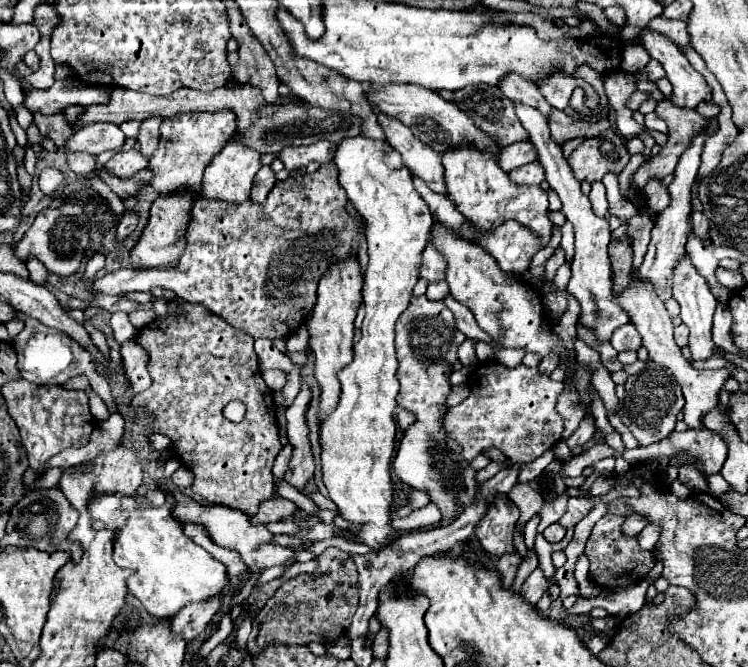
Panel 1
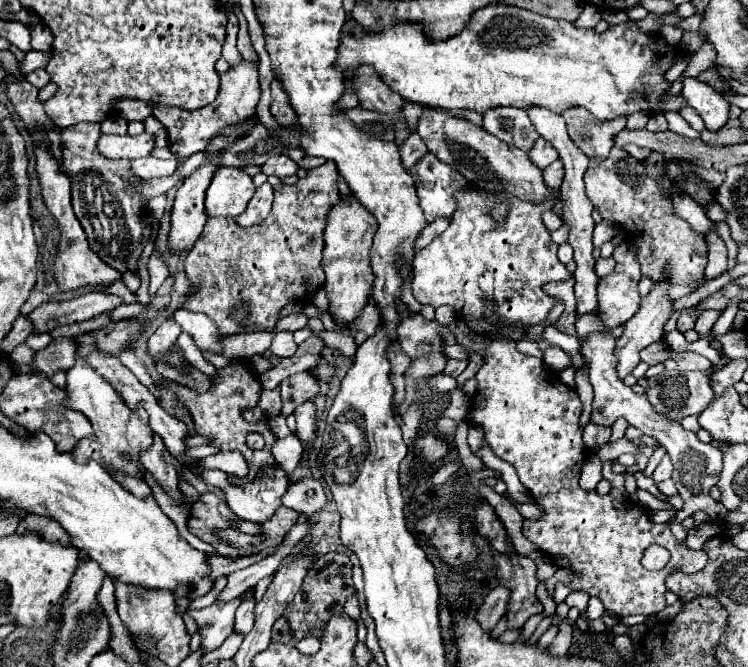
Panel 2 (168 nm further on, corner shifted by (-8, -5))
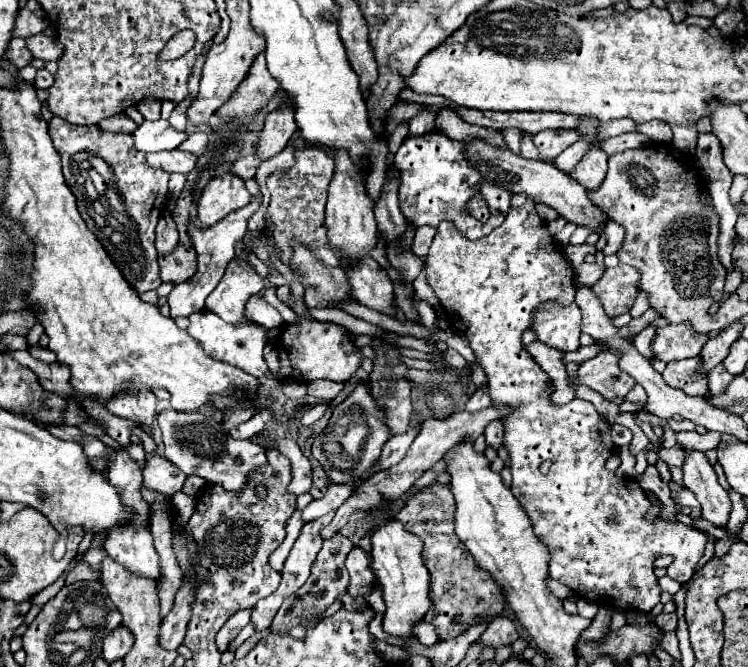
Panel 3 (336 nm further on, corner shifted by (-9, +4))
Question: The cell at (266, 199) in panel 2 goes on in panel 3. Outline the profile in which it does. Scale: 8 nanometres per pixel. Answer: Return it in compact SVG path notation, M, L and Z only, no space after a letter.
M261 195L253 197L251 203L239 211L231 211L231 215L227 215L227 219L221 219L219 223L215 223L215 227L205 227L205 229L191 229L191 239L193 239L193 249L197 253L197 271L191 279L175 285L175 289L169 293L169 307L171 307L171 319L179 319L179 317L189 317L195 311L201 311L205 307L205 299L207 295L217 287L217 283L221 281L227 263L235 257L235 243L243 241L245 233L247 233L247 221L251 219L251 215L261 207Z

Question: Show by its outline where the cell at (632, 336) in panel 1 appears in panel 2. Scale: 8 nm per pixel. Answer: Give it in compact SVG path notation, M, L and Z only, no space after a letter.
M656 342L656 344L650 344L648 348L644 348L642 352L640 352L640 356L642 356L642 360L646 362L646 364L660 364L660 362L666 362L668 358L670 358L670 354L668 354L668 350L666 350L666 344L664 342Z

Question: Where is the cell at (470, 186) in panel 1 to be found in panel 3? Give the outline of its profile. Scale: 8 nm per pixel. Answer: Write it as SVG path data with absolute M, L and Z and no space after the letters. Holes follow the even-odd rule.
M514 194L511 204L501 226L479 241L467 239L453 223L443 221L437 227L437 235L425 257L427 283L445 307L453 327L463 329L469 339L477 365L481 365L487 375L487 389L493 405L511 409L509 415L501 417L505 427L503 447L509 451L513 473L511 493L527 511L533 533L549 549L549 577L561 581L585 599L601 601L597 603L599 607L649 613L661 597L661 589L653 573L653 559L657 555L673 555L675 561L669 565L669 575L675 581L685 583L693 577L695 565L705 553L707 535L679 521L673 523L661 517L647 521L645 515L651 509L651 501L639 483L635 479L629 481L625 477L617 477L613 471L605 469L605 461L613 455L613 441L609 435L611 427L607 421L601 421L593 403L575 397L567 405L553 405L549 393L551 379L523 347L521 333L533 325L535 309L541 309L541 305L557 303L567 307L575 301L575 271L569 261L565 261L553 235L537 215L535 203L526 195ZM545 461L551 461L551 465L541 473L539 467Z

